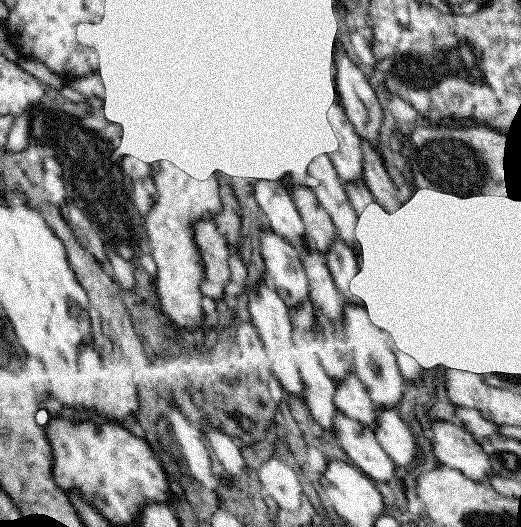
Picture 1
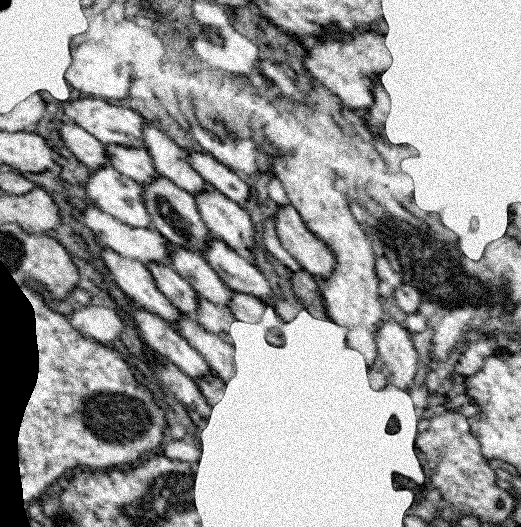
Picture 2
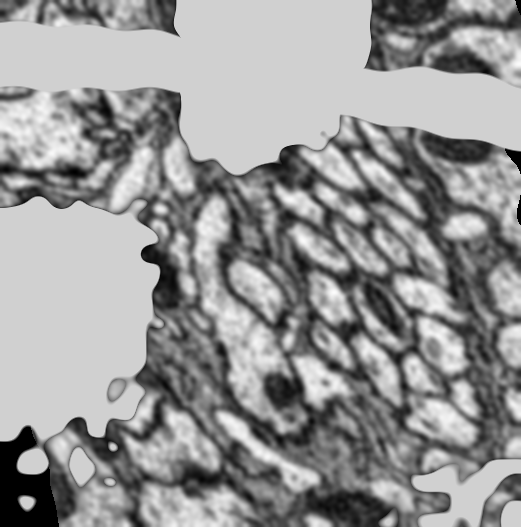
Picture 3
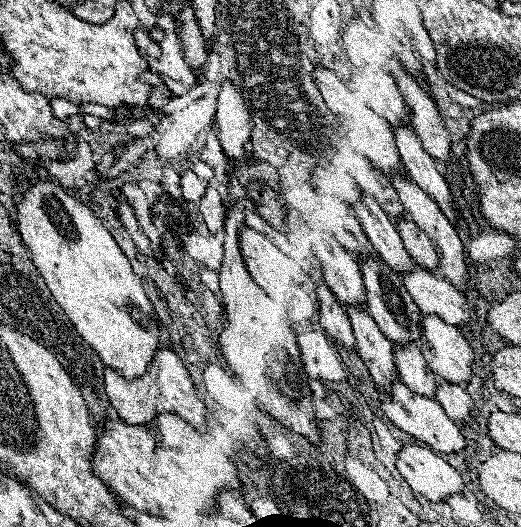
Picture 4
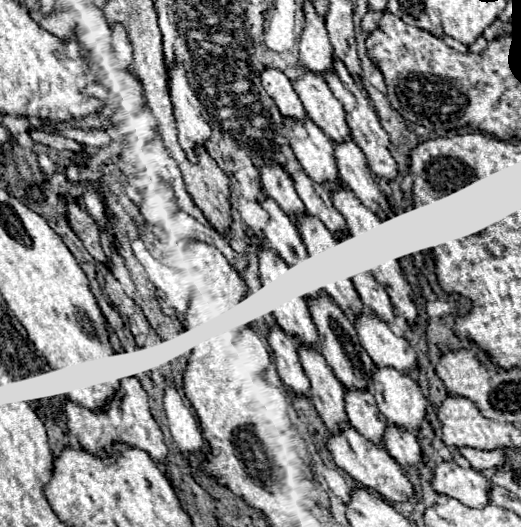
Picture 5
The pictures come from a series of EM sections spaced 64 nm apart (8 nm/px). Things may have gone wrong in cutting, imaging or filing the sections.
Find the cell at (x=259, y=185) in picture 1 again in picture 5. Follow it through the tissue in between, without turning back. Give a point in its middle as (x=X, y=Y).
(x=277, y=183)

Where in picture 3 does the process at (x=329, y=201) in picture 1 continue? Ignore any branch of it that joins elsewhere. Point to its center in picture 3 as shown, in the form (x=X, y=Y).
(x=327, y=159)

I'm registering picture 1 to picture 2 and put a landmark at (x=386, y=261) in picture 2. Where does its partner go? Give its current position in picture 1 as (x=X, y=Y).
(x=136, y=202)

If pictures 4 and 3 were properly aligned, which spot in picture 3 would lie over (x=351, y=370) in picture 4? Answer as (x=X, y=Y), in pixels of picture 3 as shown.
(x=348, y=378)

